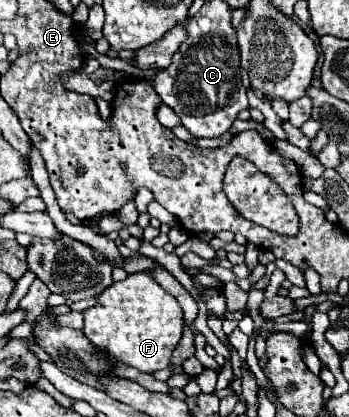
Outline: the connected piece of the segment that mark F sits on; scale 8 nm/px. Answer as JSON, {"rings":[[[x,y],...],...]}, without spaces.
{"rings":[[[145,272],[131,274],[125,280],[111,284],[83,316],[83,332],[101,352],[147,374],[167,368],[171,354],[181,340],[183,310],[179,302]]]}

